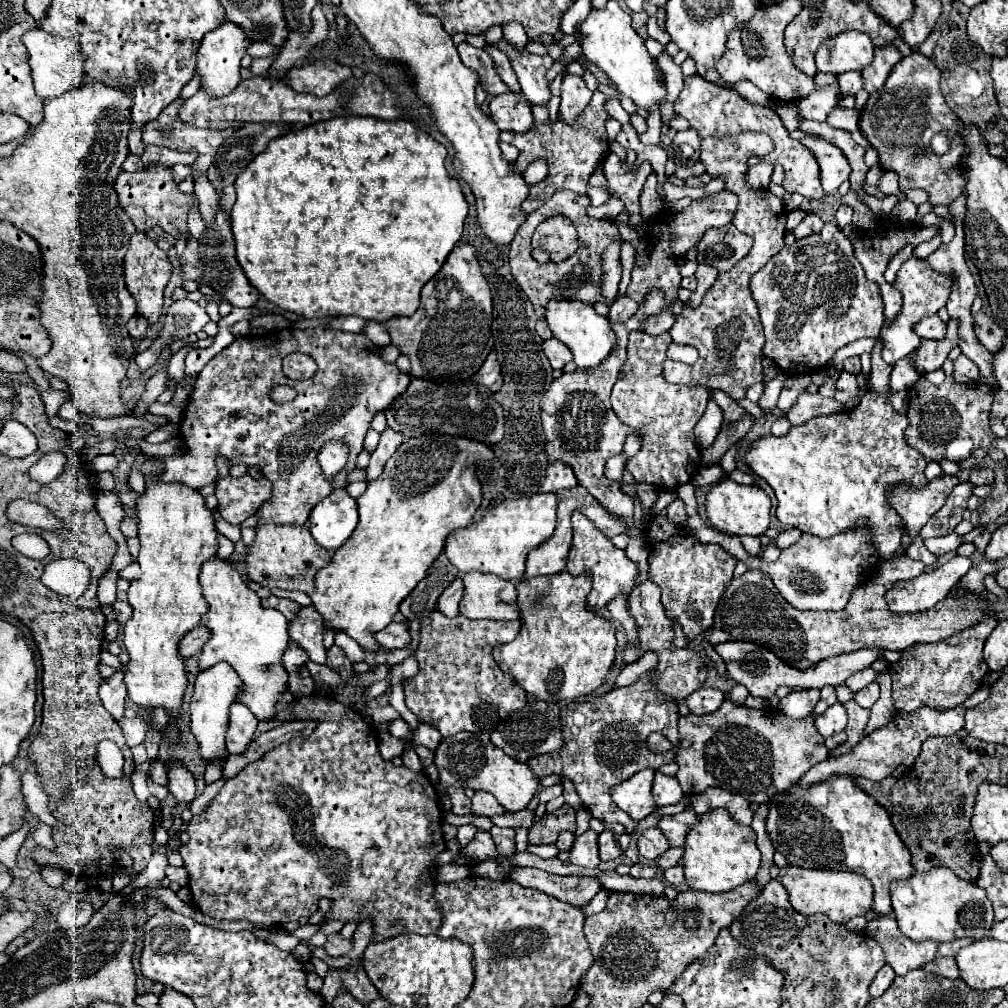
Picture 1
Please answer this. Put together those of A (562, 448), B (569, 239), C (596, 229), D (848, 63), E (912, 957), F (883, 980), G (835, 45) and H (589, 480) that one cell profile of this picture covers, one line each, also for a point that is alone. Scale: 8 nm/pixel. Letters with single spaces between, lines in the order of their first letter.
A H
B
C
D G
E
F

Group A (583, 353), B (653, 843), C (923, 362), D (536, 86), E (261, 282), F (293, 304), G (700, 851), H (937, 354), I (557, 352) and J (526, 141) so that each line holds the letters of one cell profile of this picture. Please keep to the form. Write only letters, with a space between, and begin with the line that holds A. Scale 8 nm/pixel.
A
B
C H
D
E F
G
I
J

